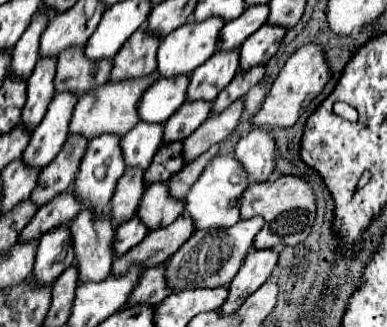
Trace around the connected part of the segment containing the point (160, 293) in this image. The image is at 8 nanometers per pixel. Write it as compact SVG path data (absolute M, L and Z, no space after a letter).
M160 263L156 267L150 267L144 271L140 283L136 285L128 305L138 305L138 303L150 303L158 305L170 295L170 287L166 283L166 263Z

